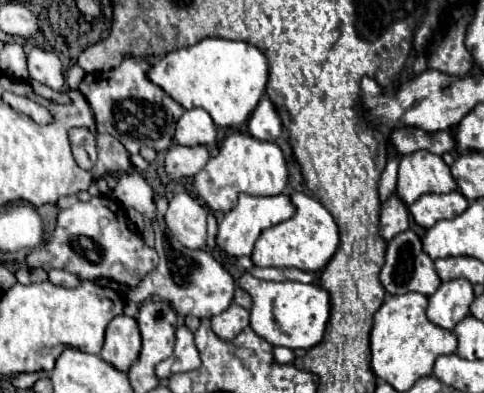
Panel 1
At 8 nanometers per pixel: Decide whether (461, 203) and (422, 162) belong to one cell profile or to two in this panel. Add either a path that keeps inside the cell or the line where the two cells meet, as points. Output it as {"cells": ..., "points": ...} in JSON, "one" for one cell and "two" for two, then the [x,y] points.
{"cells":"two","points":[[408,206],[411,206],[417,199],[419,199],[419,197],[421,197],[421,195],[426,195],[427,193],[443,194],[457,190]]}

